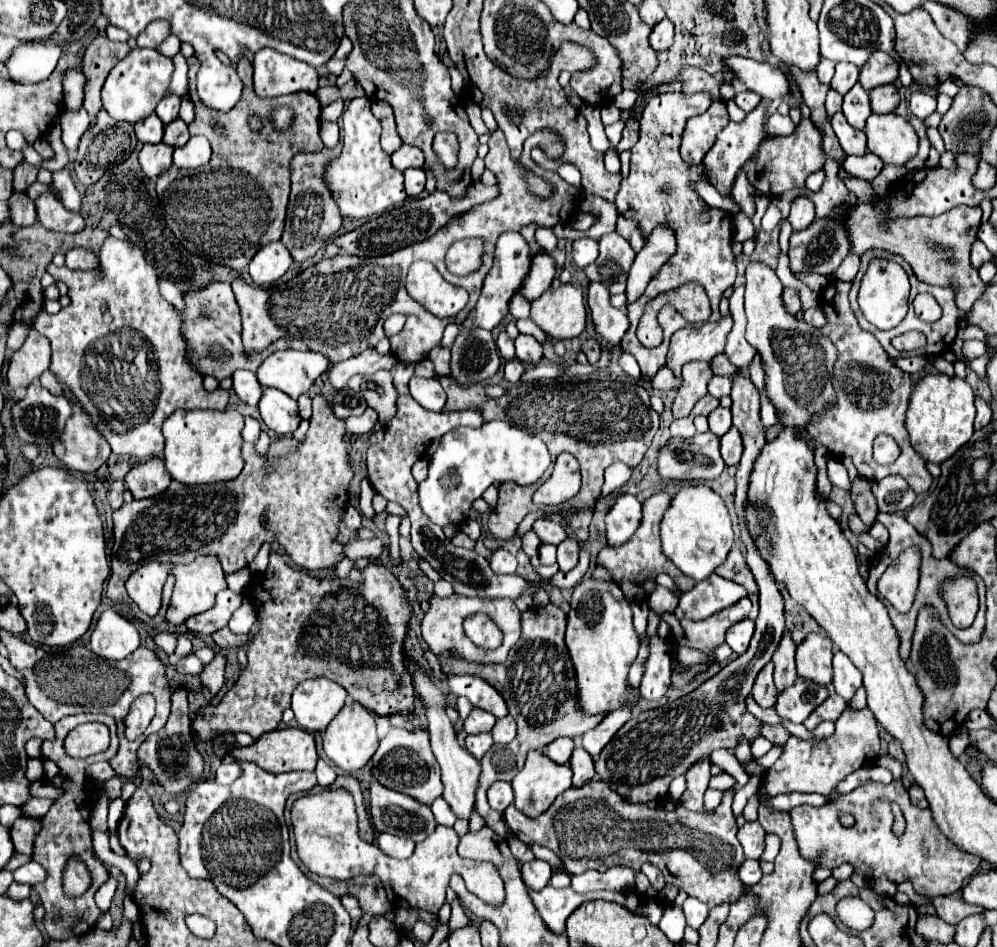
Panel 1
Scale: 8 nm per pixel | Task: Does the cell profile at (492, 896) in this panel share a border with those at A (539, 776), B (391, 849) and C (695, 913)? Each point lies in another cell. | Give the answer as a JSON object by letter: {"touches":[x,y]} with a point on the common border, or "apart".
{"A":"apart","B":{"touches":[393,856]},"C":"apart"}

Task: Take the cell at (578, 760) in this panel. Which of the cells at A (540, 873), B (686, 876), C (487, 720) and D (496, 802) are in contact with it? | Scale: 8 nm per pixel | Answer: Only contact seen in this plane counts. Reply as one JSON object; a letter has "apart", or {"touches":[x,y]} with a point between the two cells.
{"A":"apart","B":{"touches":[583,784]},"C":"apart","D":"apart"}

